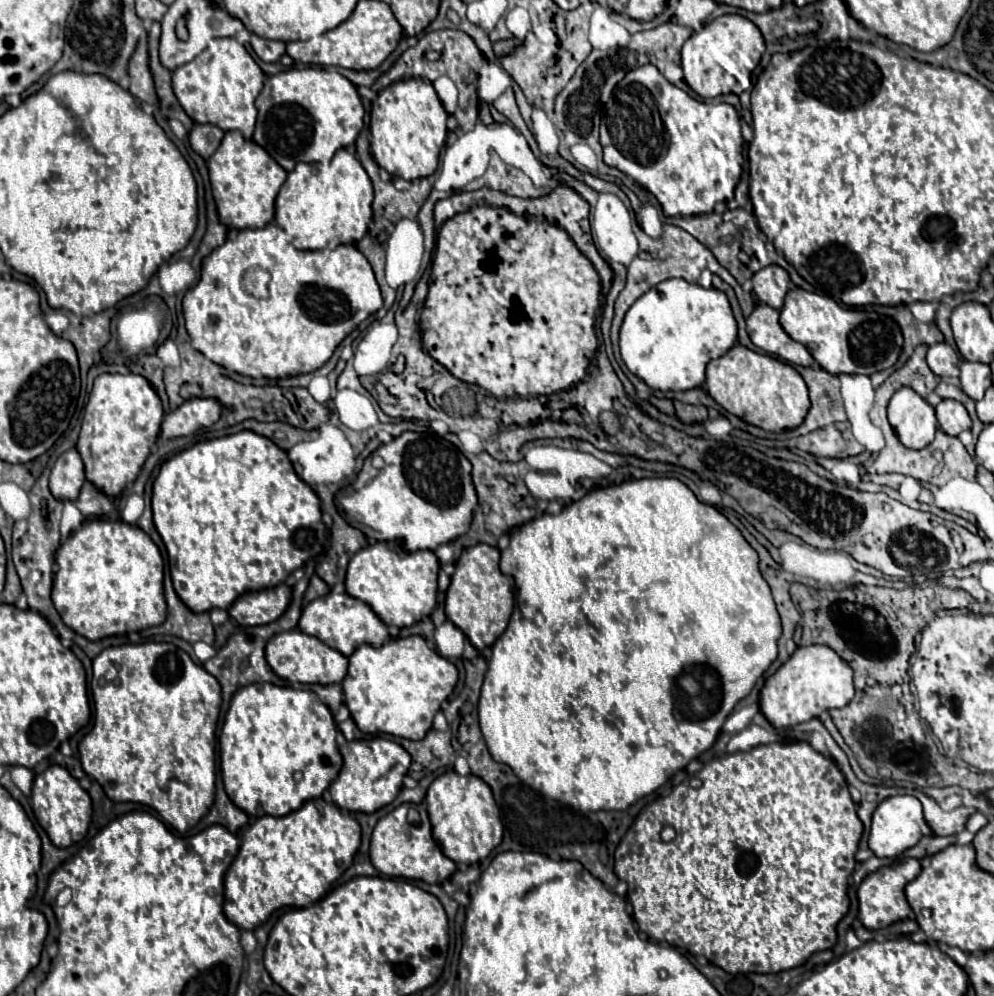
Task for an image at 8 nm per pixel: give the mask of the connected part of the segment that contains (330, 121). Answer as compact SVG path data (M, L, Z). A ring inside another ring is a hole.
M290 68L268 76L256 98L256 108L258 120L252 140L286 172L292 172L298 162L326 162L336 150L354 144L364 118L356 86L342 74L324 68Z

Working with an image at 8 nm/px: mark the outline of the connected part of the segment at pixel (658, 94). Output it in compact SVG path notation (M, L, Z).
M654 64L630 70L614 88L612 102L600 124L600 144L604 148L604 162L618 168L644 190L648 190L662 206L664 216L708 214L716 202L730 202L734 188L742 174L742 146L738 112L730 104L706 104L694 100L684 90L670 84Z

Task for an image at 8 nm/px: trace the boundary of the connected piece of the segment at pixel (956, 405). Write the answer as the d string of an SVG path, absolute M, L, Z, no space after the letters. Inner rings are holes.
M942 400L936 406L936 418L948 436L958 436L962 430L970 430L972 426L966 408L958 400Z

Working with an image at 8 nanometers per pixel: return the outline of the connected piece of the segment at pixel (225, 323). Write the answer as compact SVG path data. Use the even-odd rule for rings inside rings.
M268 224L266 228L258 228L258 230L238 230L234 232L232 236L228 236L228 240L218 246L216 250L210 252L210 256L206 256L202 260L202 268L200 268L200 280L196 286L192 286L184 300L182 300L182 314L184 314L184 322L186 322L186 330L188 330L188 336L192 340L192 346L202 352L208 360L236 372L236 374L242 374L242 376L250 376L250 378L270 378L270 380L276 380L276 378L288 378L288 376L298 376L298 374L308 374L308 372L314 372L318 368L322 368L330 356L334 354L336 346L360 324L364 322L370 314L374 314L376 310L382 308L382 294L380 294L380 288L378 288L378 282L374 278L374 272L370 268L370 262L366 260L366 256L362 256L362 252L358 252L356 246L338 246L334 250L316 250L316 252L310 252L310 250L296 250L290 242L286 242L284 238L284 232L282 228L278 228L276 224ZM250 268L266 268L270 272L270 284L268 284L268 290L270 290L270 296L266 300L260 300L260 298L254 298L250 294L244 292L242 288L242 274Z

